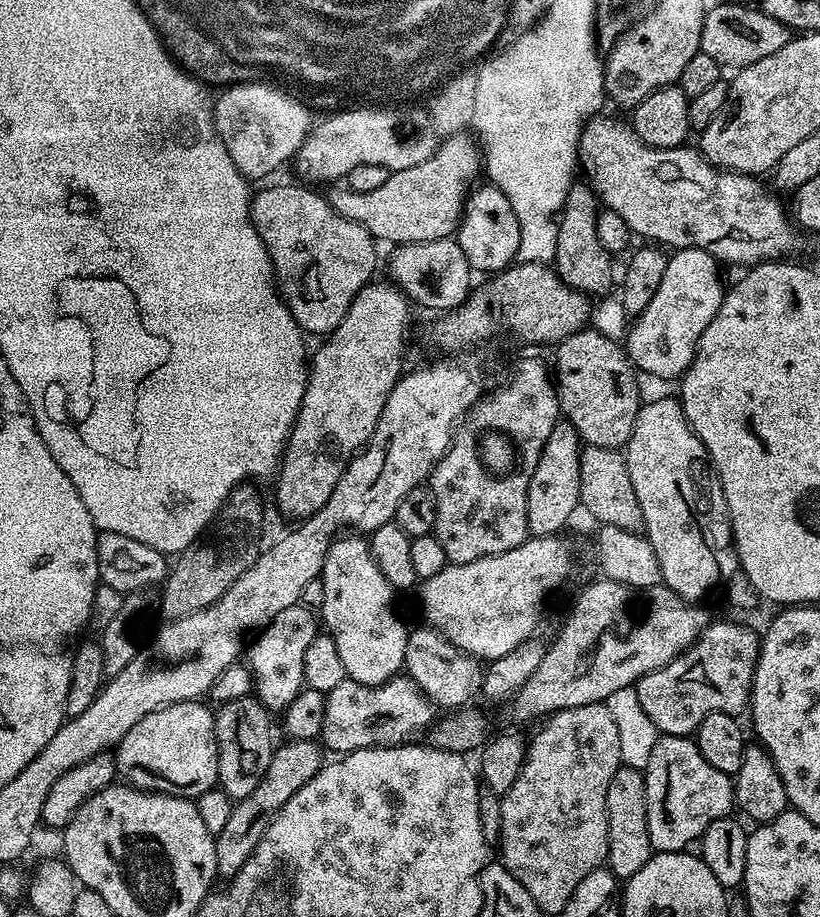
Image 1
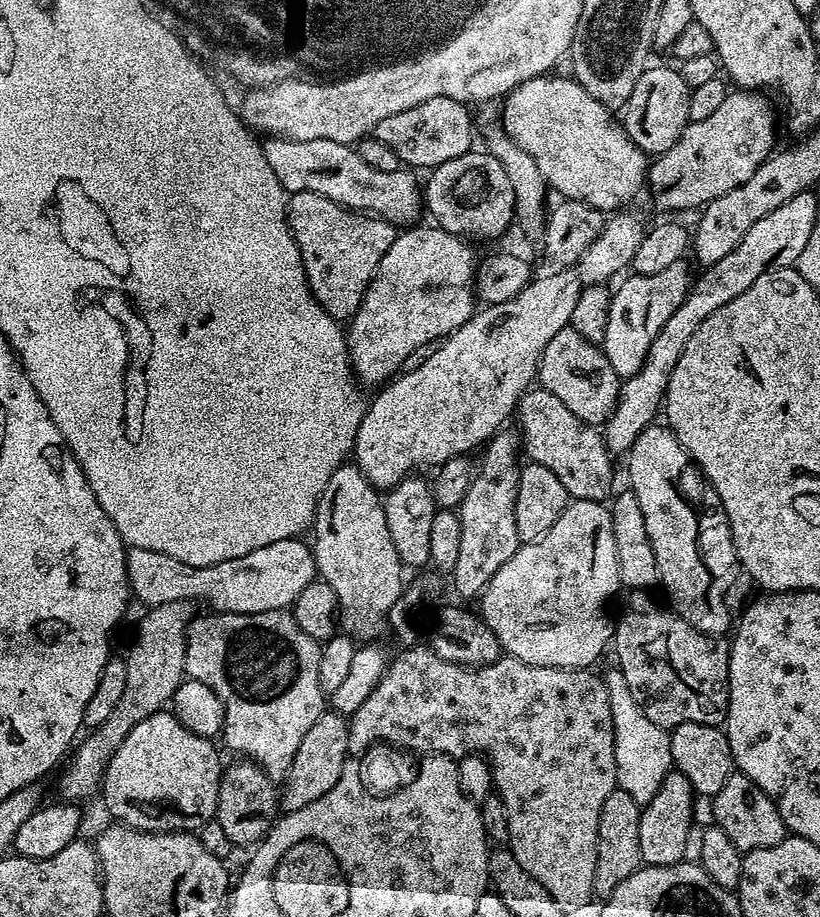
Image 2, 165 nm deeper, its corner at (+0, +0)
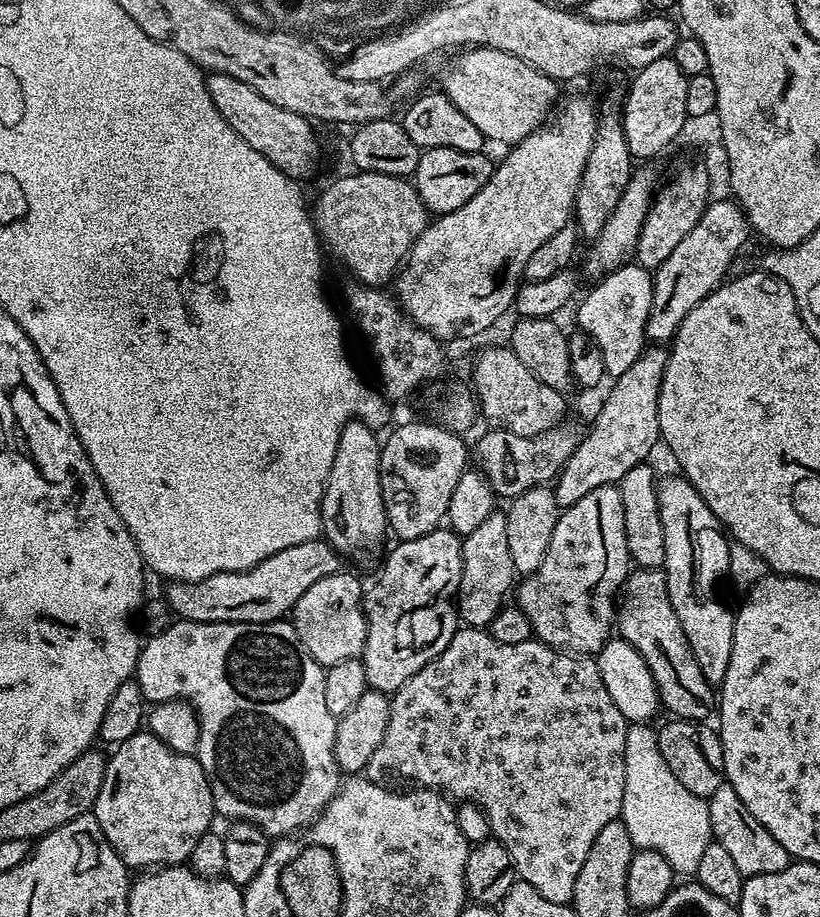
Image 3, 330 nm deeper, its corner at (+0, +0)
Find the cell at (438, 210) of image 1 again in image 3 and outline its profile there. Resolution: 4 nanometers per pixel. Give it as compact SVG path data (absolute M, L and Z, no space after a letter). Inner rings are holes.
M211 73L207 77L210 98L214 106L218 106L218 114L226 118L230 130L243 138L249 146L254 146L262 158L266 158L282 174L291 180L304 182L307 176L316 172L320 164L320 140L316 137L313 121L307 116L299 116L290 110L282 110L282 106L274 106L274 102L262 98L258 90L246 86L246 82L238 82L238 78L230 78L230 74Z

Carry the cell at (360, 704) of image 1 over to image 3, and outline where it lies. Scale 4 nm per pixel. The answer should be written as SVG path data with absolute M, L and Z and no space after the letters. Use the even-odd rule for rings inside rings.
M457 627L454 638L414 678L406 681L401 688L391 693L390 722L386 722L386 734L382 734L382 742L378 742L378 750L370 754L370 762L366 769L367 779L383 781L383 776L401 776L404 780L413 780L413 785L421 788L435 788L447 794L453 801L468 801L479 806L489 820L491 835L506 850L510 850L512 865L516 868L519 879L530 882L539 894L543 892L569 892L574 894L574 882L578 882L578 870L586 862L586 854L590 854L590 846L594 846L594 838L598 838L598 830L606 826L606 822L614 822L622 810L622 798L626 786L626 734L629 721L614 706L614 698L606 691L602 682L602 674L598 674L595 659L588 654L566 652L551 648L533 638L526 642L498 642L483 628Z

